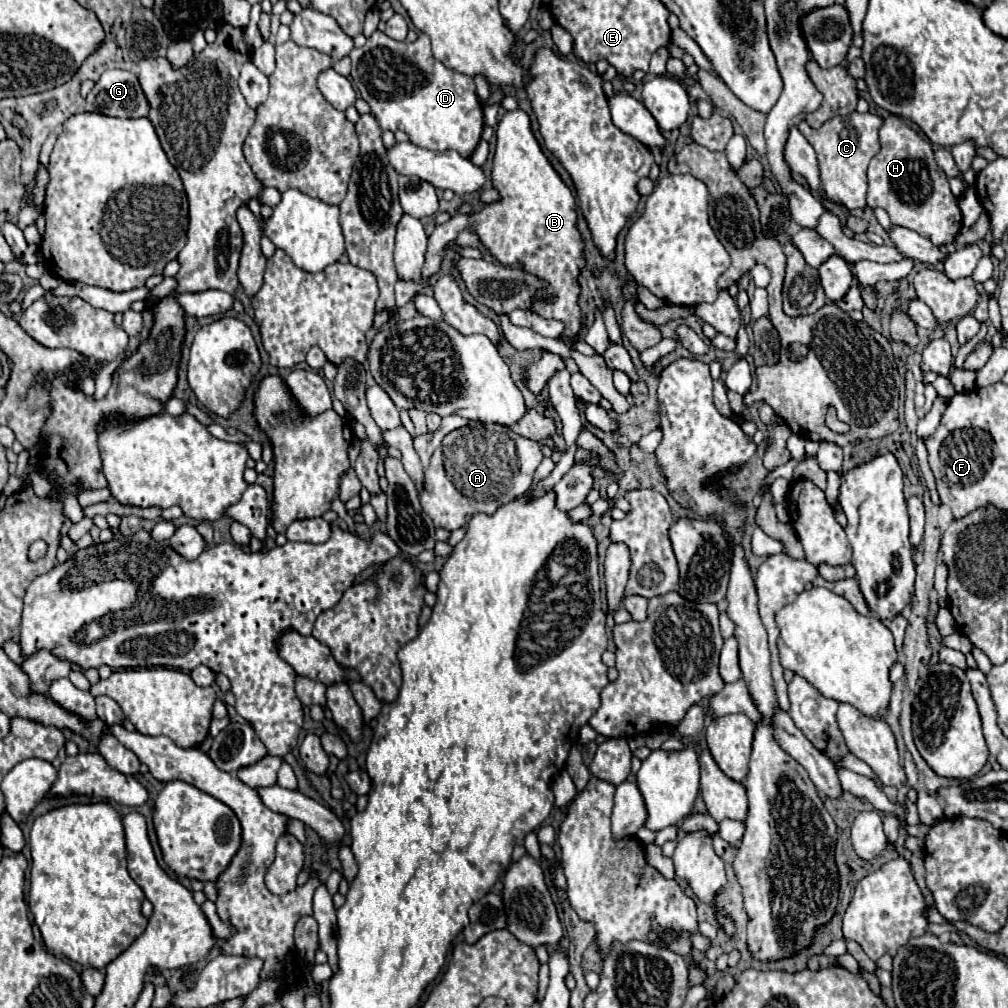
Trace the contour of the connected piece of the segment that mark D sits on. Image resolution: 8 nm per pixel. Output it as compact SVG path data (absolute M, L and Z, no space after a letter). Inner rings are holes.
M375 31L367 39L367 43L361 49L353 49L349 57L353 61L351 83L359 91L361 99L365 99L367 105L371 107L371 115L377 119L381 129L405 131L409 135L409 141L423 149L431 151L453 149L463 157L471 157L481 139L483 129L483 111L475 95L475 81L467 75L447 69L441 61L437 61L431 55L431 41L425 33L419 33L419 39L415 43L407 43L389 39L385 33Z

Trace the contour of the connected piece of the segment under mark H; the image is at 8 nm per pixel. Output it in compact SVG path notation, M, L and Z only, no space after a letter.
M889 115L879 131L881 151L869 165L869 193L867 205L883 207L893 225L901 225L917 231L937 247L951 245L961 229L961 211L957 199L949 189L947 175L937 167L933 159L931 141L911 129L901 117Z

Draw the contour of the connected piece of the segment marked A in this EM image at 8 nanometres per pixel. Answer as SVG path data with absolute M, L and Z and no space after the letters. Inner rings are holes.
M473 421L461 429L455 429L449 435L445 435L441 447L433 453L431 463L425 469L425 489L419 495L421 507L433 519L435 527L455 531L455 529L463 527L465 523L469 523L469 519L475 513L493 515L499 507L525 495L531 487L533 473L539 467L541 459L543 459L543 451L541 451L541 445L537 441L521 437L519 433L515 433L513 429L509 429L505 425L491 425L491 423ZM445 455L457 455L457 469L455 469L455 463L451 463L453 469L449 469L449 471L445 469L445 459L447 459Z

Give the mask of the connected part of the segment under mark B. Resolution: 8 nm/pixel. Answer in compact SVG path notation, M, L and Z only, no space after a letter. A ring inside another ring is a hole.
M517 109L505 113L497 127L497 149L493 157L491 181L499 191L499 201L487 203L473 215L453 215L447 223L435 227L433 235L429 237L423 275L431 277L439 269L445 255L443 249L457 237L457 233L465 229L473 231L499 263L521 263L525 273L531 273L547 283L545 289L535 293L531 311L543 319L561 321L565 331L559 339L571 347L581 329L581 309L577 303L581 285L577 279L585 267L585 243L577 229L575 197L543 155L537 139L531 133L529 115L525 111ZM549 297L555 297L555 301L547 303Z

